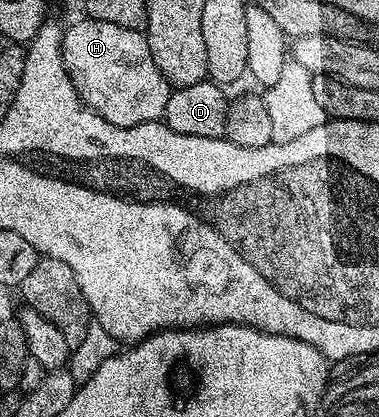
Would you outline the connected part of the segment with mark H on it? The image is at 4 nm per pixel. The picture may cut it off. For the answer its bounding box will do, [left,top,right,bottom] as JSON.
[61,17,171,126]

